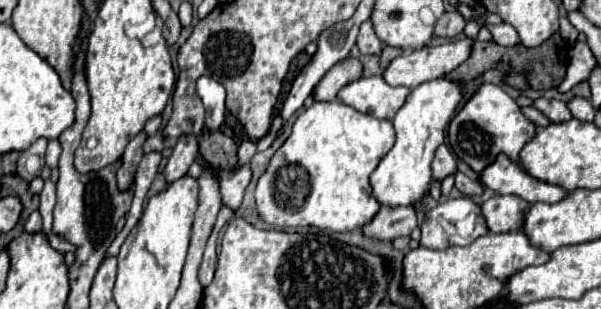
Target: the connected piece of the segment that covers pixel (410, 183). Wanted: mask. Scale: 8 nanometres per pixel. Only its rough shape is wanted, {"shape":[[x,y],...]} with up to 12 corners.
{"shape":[[459,80],[417,86],[371,174],[383,206],[415,204],[463,100]]}

